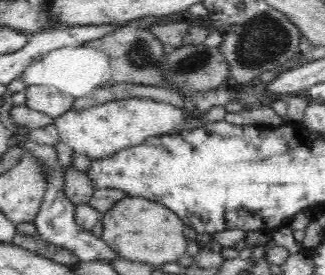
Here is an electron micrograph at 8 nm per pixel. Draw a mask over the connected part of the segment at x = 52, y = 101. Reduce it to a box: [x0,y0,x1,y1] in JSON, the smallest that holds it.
[26,86,75,119]

